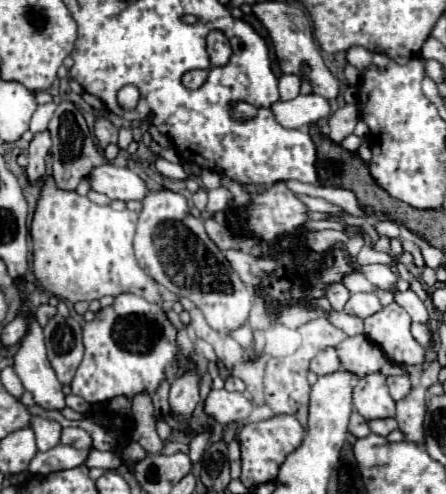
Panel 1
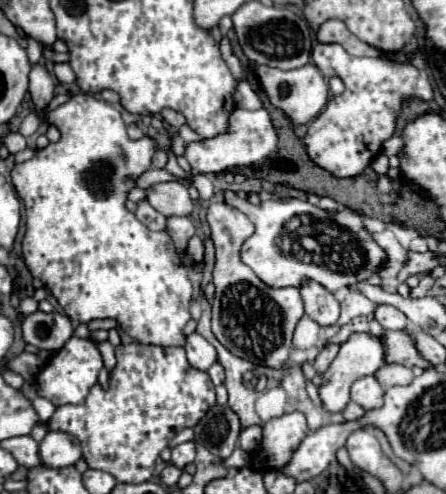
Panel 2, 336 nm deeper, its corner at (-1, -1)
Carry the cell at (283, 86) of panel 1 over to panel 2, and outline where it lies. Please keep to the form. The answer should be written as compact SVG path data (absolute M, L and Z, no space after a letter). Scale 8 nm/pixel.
M307 63L307 65L303 65L299 69L291 69L291 71L281 71L275 67L259 65L259 67L255 67L255 73L257 73L259 83L261 83L263 91L267 93L271 105L281 109L291 119L293 125L303 125L303 123L313 121L323 111L323 107L328 101L328 83L313 63Z

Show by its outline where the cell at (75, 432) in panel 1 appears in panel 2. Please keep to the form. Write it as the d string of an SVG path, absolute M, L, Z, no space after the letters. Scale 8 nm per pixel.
M49 431L39 443L39 457L41 463L51 469L75 465L81 459L79 441L75 441L75 437L71 437L69 433Z

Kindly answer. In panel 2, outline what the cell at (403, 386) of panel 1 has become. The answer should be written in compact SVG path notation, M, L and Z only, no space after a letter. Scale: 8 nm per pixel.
M387 363L381 369L377 369L375 379L379 381L379 385L383 389L393 387L393 385L409 385L413 381L413 371L405 365L397 365L397 363Z

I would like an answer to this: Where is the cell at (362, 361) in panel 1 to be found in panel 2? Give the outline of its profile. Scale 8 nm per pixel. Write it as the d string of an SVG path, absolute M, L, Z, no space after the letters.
M387 331L383 333L387 341L387 363L399 363L405 367L429 367L429 363L419 355L415 339L407 331Z

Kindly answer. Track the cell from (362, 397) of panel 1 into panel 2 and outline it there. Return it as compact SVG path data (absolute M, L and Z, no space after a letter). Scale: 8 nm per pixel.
M361 377L351 387L351 399L363 409L377 409L383 405L383 387L375 381L375 377Z

